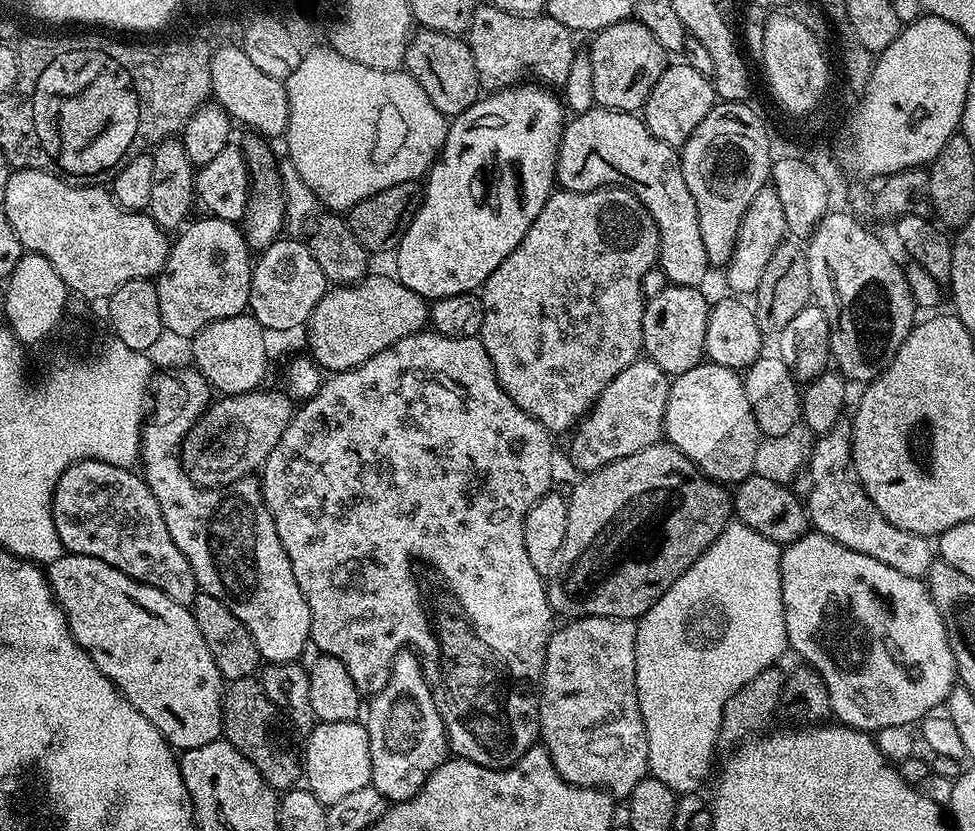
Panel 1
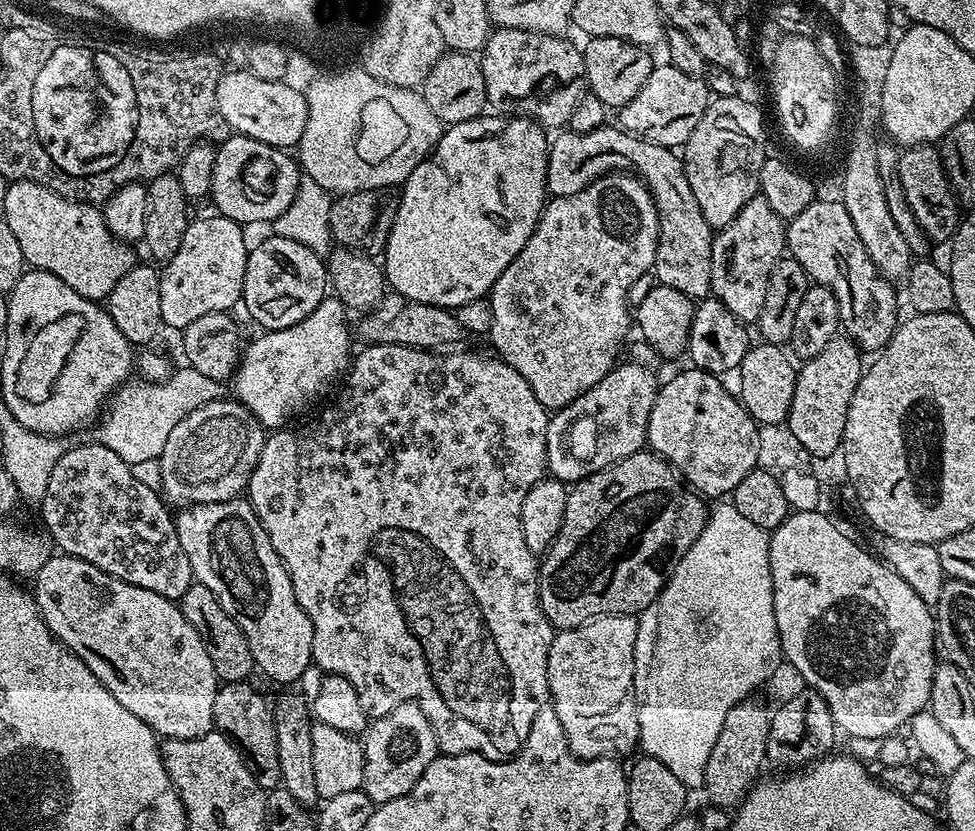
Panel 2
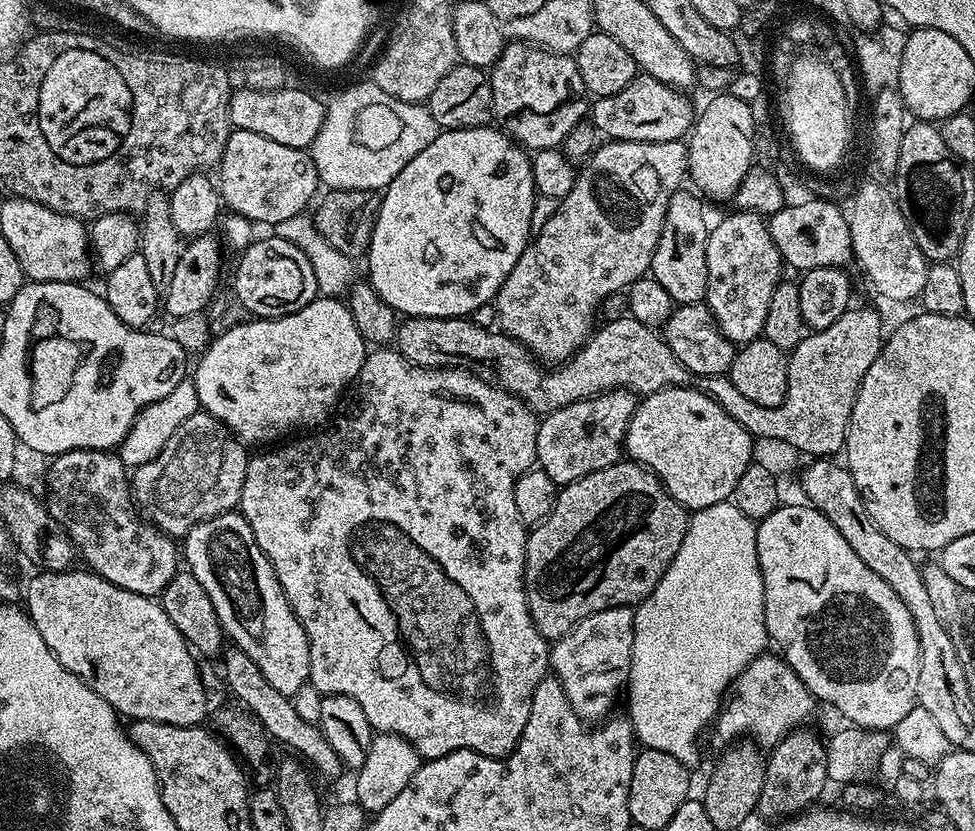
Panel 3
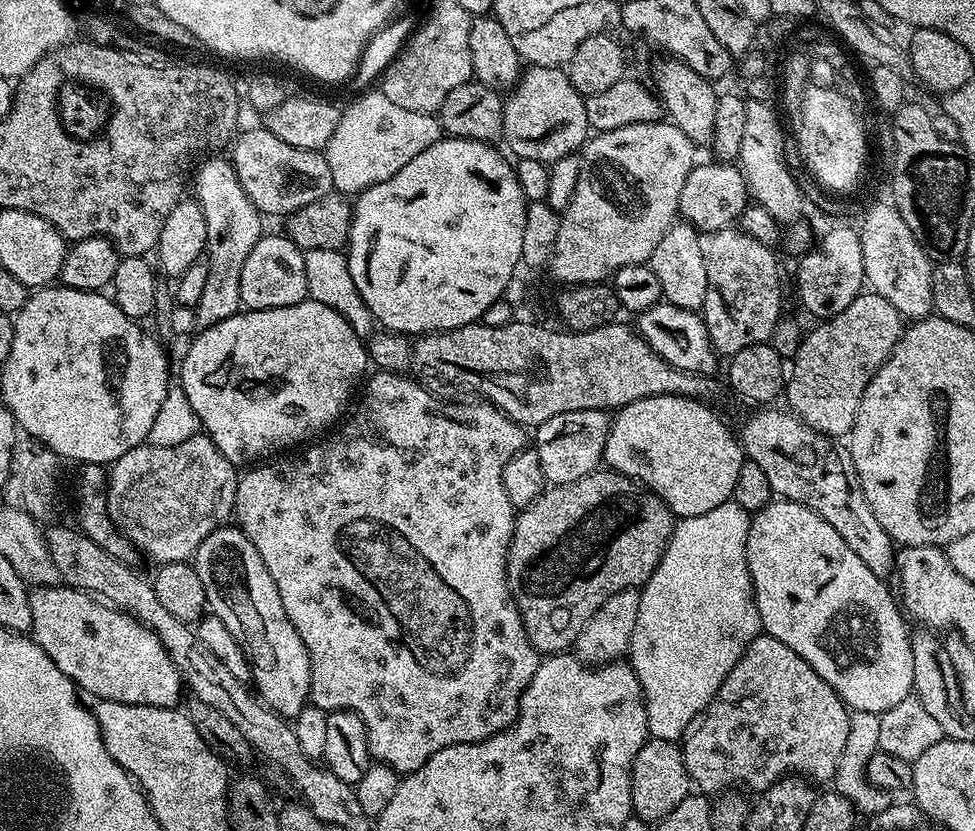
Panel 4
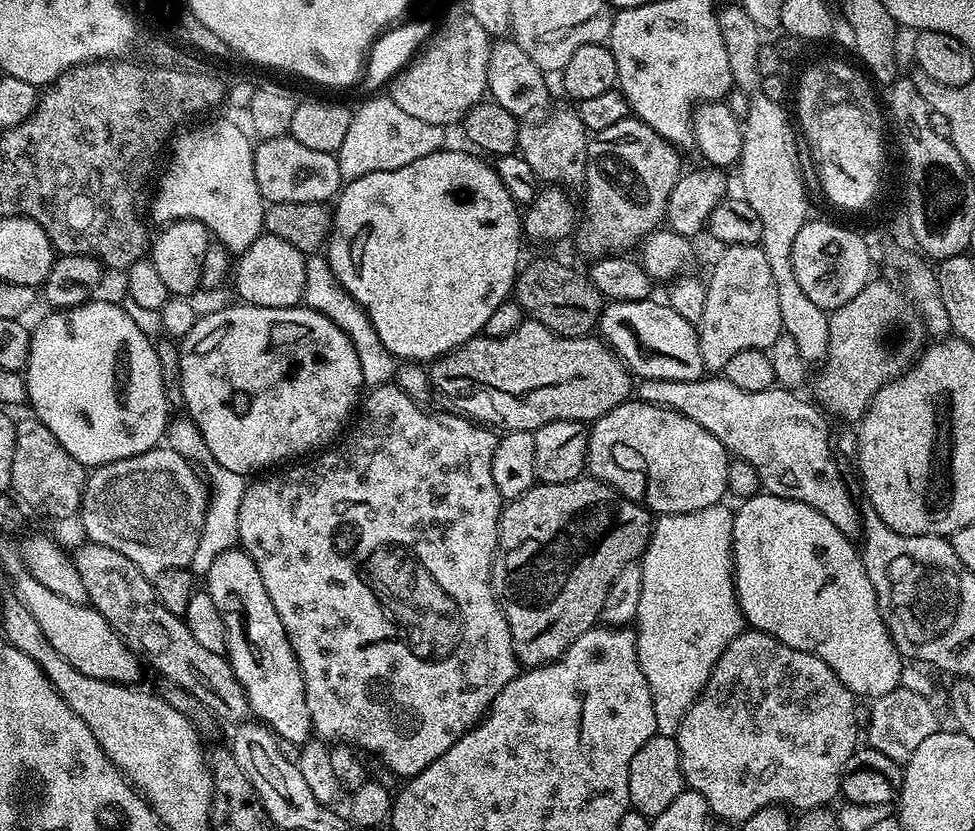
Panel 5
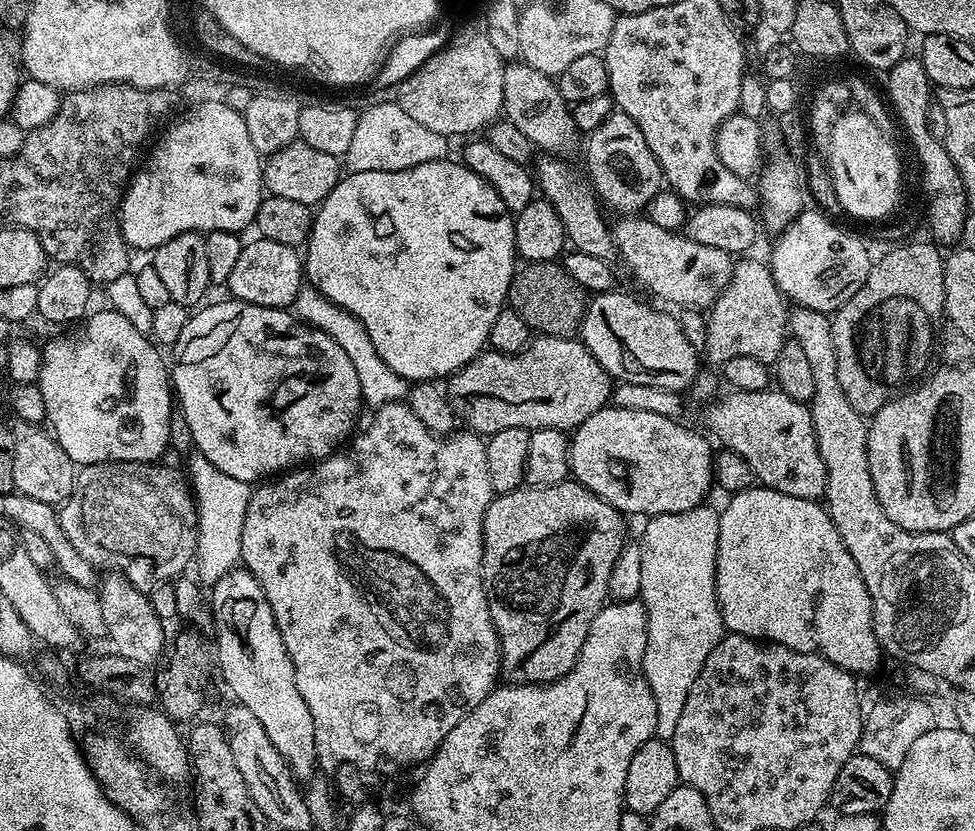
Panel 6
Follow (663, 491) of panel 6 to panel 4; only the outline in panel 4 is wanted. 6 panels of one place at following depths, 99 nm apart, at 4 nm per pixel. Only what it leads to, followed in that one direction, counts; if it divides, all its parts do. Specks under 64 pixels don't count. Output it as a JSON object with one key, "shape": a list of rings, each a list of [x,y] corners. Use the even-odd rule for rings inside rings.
{"shape":[[[647,396],[638,402],[630,402],[611,417],[603,463],[613,472],[639,481],[649,492],[662,498],[673,517],[706,514],[706,510],[722,506],[732,499],[734,482],[746,457],[737,433],[733,429],[731,432],[719,416],[708,408],[711,407],[705,401],[692,400],[688,396]]]}

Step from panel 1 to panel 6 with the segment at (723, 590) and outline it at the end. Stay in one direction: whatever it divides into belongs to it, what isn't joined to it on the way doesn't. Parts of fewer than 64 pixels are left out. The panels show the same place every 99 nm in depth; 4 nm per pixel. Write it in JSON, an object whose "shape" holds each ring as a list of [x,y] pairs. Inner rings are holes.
{"shape":[[[707,503],[699,504],[697,508],[691,508],[685,512],[670,512],[651,517],[644,528],[644,537],[638,540],[640,553],[642,554],[642,586],[639,599],[644,606],[644,614],[648,618],[648,633],[646,634],[646,654],[644,655],[644,677],[654,694],[654,706],[656,707],[656,736],[661,740],[671,741],[674,734],[674,726],[678,726],[678,717],[682,715],[682,706],[686,706],[686,698],[690,694],[690,686],[694,686],[694,678],[702,670],[706,658],[710,658],[710,650],[718,646],[718,642],[726,635],[724,619],[718,606],[716,597],[716,543],[720,533],[720,512],[717,509],[708,508]]]}

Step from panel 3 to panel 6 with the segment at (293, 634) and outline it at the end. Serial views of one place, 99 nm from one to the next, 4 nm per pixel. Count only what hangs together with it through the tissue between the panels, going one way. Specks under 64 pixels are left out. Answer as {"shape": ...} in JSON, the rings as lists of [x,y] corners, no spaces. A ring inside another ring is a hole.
{"shape":[[[243,566],[230,569],[222,578],[218,578],[216,584],[211,585],[210,611],[214,621],[214,633],[216,632],[216,652],[214,648],[214,656],[217,661],[220,659],[220,672],[224,675],[224,680],[228,683],[229,690],[236,695],[235,699],[239,704],[250,710],[258,718],[258,721],[262,722],[262,727],[266,730],[267,737],[270,738],[275,749],[288,763],[296,780],[300,782],[310,781],[318,772],[316,747],[314,746],[314,718],[310,718],[310,709],[307,708],[306,702],[302,702],[302,694],[298,694],[298,682],[294,678],[294,662],[290,662],[290,654],[286,650],[286,642],[282,642],[282,634],[274,622],[274,610],[270,610],[270,602],[266,602],[266,594],[262,594],[262,586],[258,586],[258,578],[254,578],[254,574],[250,574],[248,569]]]}

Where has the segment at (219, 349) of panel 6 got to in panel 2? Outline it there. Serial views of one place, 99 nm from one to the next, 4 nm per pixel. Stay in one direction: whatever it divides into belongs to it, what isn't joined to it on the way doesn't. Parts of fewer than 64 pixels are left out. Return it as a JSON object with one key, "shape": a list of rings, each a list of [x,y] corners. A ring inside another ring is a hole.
{"shape":[[[339,302],[319,304],[302,322],[286,326],[277,332],[268,330],[252,345],[243,349],[239,364],[231,377],[231,395],[240,401],[265,430],[279,430],[289,422],[295,421],[319,396],[324,396],[332,388],[332,383],[339,381],[350,367],[353,355],[352,340],[348,337],[348,324],[344,321],[345,307]]]}

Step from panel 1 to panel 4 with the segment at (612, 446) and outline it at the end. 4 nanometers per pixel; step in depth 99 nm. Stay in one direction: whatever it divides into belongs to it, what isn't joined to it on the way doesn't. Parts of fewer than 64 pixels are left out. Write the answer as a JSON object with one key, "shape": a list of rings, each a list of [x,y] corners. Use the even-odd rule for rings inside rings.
{"shape":[[[570,410],[570,414],[558,414],[535,425],[534,447],[538,462],[542,462],[545,481],[549,485],[578,482],[578,478],[597,471],[604,459],[609,423],[610,416],[605,410]]]}

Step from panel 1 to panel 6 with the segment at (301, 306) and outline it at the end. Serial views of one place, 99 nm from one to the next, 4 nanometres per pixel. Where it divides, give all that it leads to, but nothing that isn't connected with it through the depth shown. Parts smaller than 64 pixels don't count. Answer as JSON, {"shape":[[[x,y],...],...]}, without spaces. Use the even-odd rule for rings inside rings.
{"shape":[[[256,238],[256,241],[245,243],[242,254],[238,254],[238,263],[234,265],[234,271],[226,285],[227,291],[237,300],[245,300],[258,306],[267,308],[291,309],[298,298],[298,290],[305,283],[306,273],[302,263],[302,256],[299,251],[290,246],[282,246],[282,242],[270,242],[263,238]]]}

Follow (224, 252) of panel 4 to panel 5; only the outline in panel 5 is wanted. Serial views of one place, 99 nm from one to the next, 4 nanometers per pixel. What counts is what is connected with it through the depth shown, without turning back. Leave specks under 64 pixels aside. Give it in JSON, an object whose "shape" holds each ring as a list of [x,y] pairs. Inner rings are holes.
{"shape":[[[228,120],[191,128],[175,137],[174,144],[180,149],[156,188],[152,208],[156,212],[176,212],[172,214],[202,222],[229,253],[245,252],[263,233],[266,207],[254,176],[253,141],[250,142],[247,131],[244,133]]]}

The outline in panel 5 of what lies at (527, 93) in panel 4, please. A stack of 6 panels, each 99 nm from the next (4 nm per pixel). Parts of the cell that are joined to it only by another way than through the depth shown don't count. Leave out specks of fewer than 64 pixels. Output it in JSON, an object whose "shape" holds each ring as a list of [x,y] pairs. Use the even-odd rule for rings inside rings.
{"shape":[[[575,107],[554,108],[547,113],[549,116],[545,120],[540,120],[537,124],[525,123],[521,127],[518,155],[530,162],[530,170],[534,170],[537,181],[545,185],[583,185],[584,175],[590,167],[590,133]]]}

